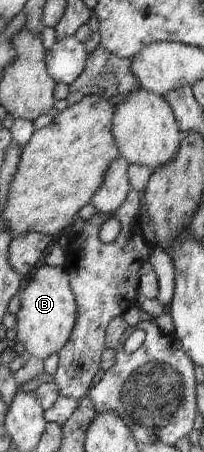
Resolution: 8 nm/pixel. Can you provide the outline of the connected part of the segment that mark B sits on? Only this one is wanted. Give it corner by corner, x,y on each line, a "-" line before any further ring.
42,262
31,276
32,279
21,296
21,309
16,314
17,340
25,346
26,356
44,361
54,353
59,353
63,349
63,345
68,343
76,323
77,305
75,295
71,290
71,283
69,283
69,275
64,266
50,267

